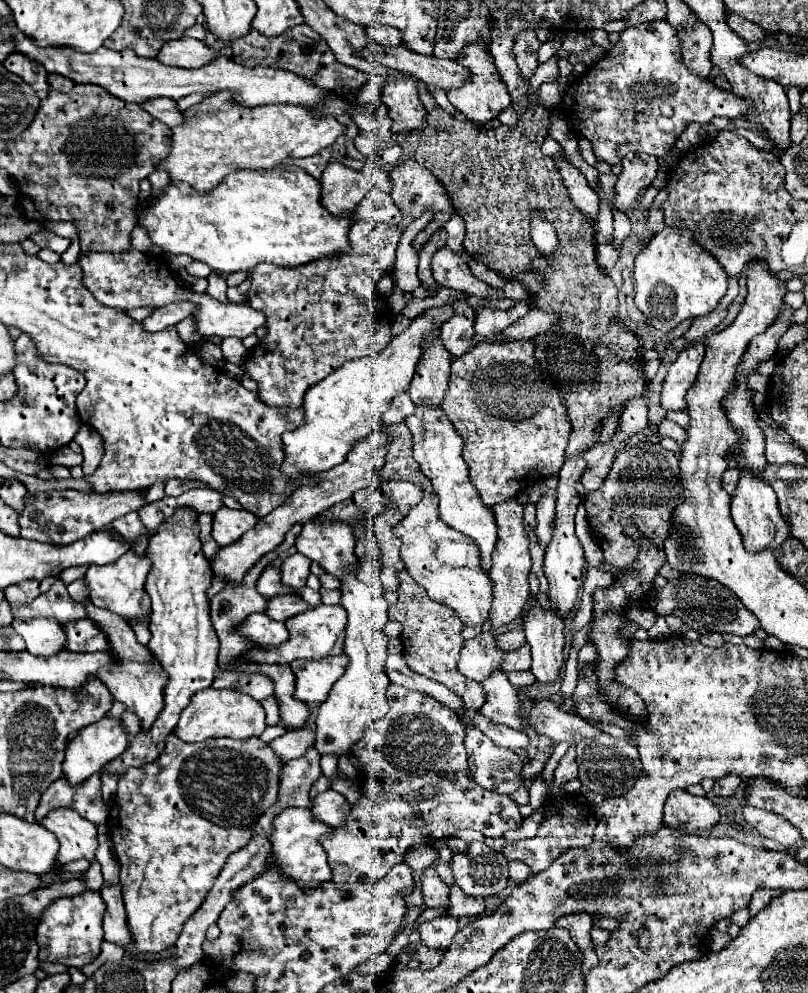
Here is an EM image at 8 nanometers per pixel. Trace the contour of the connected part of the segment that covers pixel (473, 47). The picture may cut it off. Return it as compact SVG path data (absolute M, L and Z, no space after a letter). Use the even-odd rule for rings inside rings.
M479 37L475 43L469 43L469 45L461 51L457 63L463 65L465 69L469 69L471 77L469 77L461 87L449 89L449 91L447 91L447 97L449 97L449 101L457 107L457 111L461 111L463 115L467 115L467 119L483 125L483 123L495 119L505 107L511 105L511 97L509 97L507 87L505 87L505 83L501 81L499 71L497 71L495 63L493 63L493 55L489 53L489 45L487 45L481 37Z

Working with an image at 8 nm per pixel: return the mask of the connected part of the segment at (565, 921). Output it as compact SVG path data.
M571 913L571 915L563 915L555 921L555 927L563 927L571 933L571 939L577 943L579 951L583 953L583 975L587 971L591 971L597 963L599 963L599 957L595 955L593 951L593 941L591 941L591 927L593 927L593 921L591 921L591 915L589 913Z

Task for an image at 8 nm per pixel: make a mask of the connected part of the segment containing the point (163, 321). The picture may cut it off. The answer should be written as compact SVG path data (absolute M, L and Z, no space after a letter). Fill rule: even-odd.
M173 303L169 307L161 307L161 309L153 311L147 319L141 321L141 327L149 333L157 333L157 331L177 325L191 313L193 313L193 303Z

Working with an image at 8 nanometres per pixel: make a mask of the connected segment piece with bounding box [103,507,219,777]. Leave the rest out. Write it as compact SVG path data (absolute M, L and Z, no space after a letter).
M179 507L173 517L161 523L161 527L157 527L157 531L149 539L147 557L153 563L145 583L145 591L151 599L153 611L149 619L149 629L153 637L147 649L167 673L167 683L163 689L165 707L161 709L149 731L139 731L127 751L119 759L103 767L107 773L117 777L121 777L129 767L141 767L157 761L165 747L165 737L173 733L181 711L191 703L191 697L197 691L211 685L217 671L219 639L213 633L209 603L205 597L205 591L211 587L213 573L209 561L201 555L197 511L191 511L189 507Z

